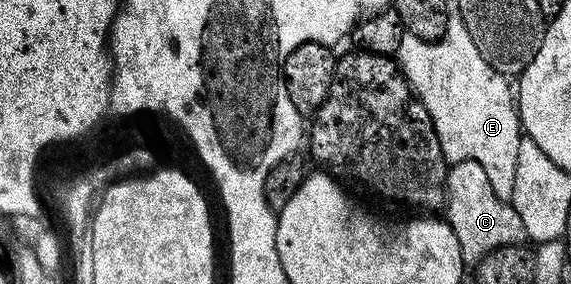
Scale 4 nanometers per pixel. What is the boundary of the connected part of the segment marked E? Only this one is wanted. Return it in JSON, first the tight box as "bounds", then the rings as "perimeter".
{"bounds":[395,24,523,201],"perimeter":[[[454,24],[454,28],[452,25],[447,32],[449,45],[432,40],[422,40],[417,44],[419,38],[406,34],[395,56],[417,99],[423,102],[427,114],[431,114],[446,161],[450,165],[464,160],[479,162],[479,166],[487,170],[495,194],[510,201],[523,137],[515,92],[510,81],[483,58],[464,24]]]}

